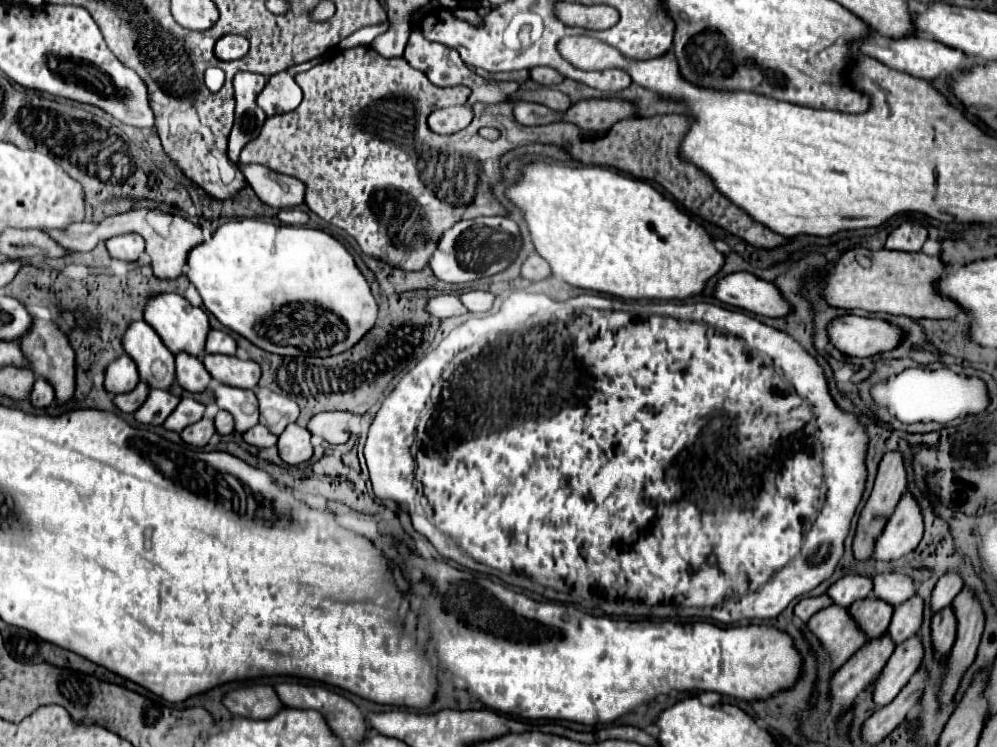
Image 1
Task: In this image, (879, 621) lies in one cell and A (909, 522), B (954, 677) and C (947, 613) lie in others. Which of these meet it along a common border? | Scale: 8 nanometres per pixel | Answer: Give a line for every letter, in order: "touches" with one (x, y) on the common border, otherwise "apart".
A: apart
B: apart
C: apart

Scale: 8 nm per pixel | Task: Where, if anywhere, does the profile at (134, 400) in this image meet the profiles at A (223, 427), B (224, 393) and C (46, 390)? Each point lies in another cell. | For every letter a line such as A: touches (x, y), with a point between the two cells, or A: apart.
A: apart
B: apart
C: apart

